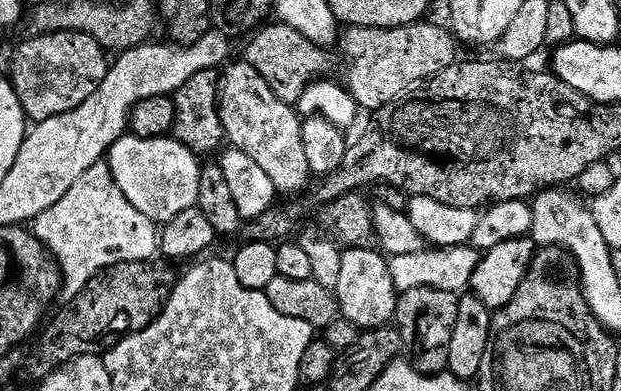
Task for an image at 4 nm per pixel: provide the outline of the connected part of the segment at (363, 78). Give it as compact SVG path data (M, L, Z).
M423 19L417 25L395 29L350 27L341 34L340 48L350 60L348 88L363 110L377 111L385 105L392 105L403 95L409 94L417 86L414 85L417 81L429 82L440 71L455 64L459 46L453 32L449 28L429 25L428 22Z

